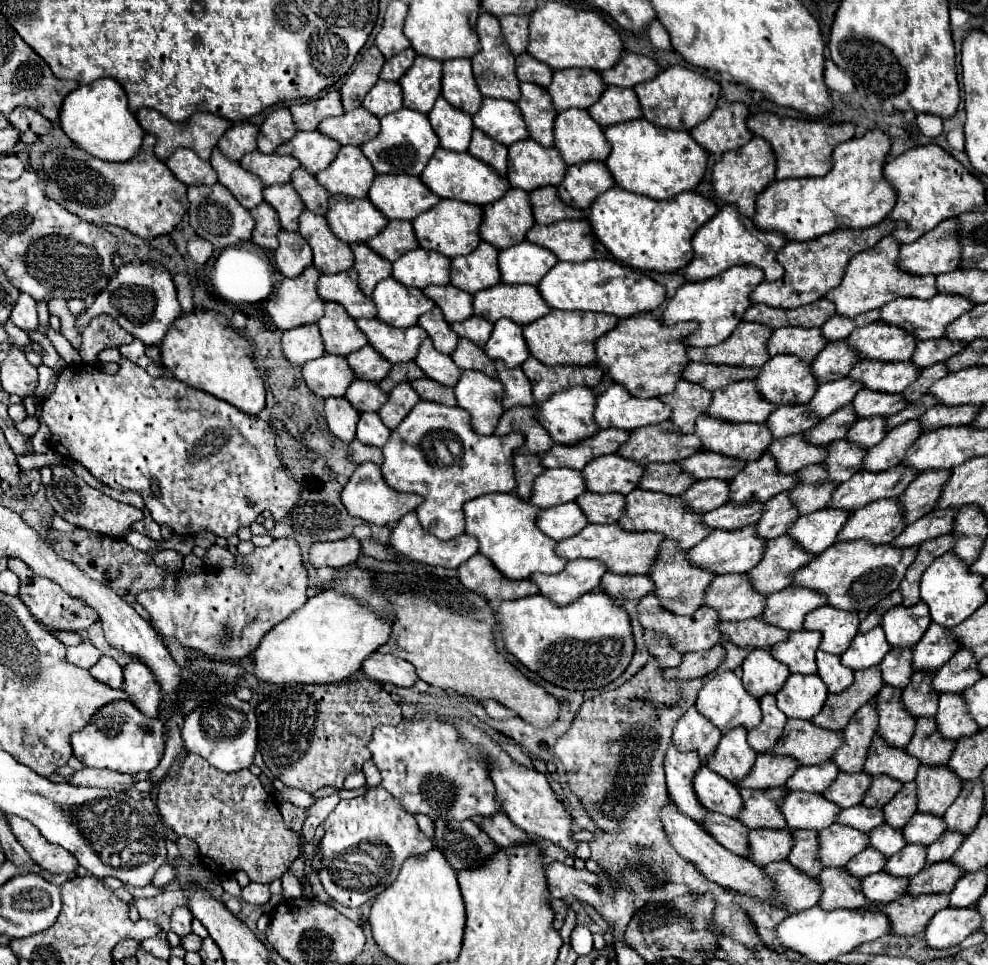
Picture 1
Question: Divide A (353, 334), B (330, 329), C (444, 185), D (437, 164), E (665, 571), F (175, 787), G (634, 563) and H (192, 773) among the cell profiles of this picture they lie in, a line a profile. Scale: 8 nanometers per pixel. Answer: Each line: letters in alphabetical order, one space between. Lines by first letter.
A B
C D
E
F H
G

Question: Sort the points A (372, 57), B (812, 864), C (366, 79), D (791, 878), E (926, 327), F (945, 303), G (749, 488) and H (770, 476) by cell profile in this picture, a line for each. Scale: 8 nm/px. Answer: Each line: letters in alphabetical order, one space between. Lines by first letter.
A C
B
D
E F
G H

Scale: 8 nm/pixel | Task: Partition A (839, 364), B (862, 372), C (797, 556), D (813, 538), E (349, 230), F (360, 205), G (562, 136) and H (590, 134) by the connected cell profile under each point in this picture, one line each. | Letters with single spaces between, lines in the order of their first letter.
A
B
C
D
E F
G H

